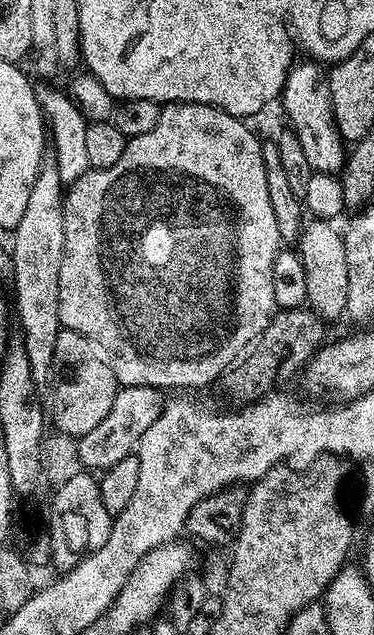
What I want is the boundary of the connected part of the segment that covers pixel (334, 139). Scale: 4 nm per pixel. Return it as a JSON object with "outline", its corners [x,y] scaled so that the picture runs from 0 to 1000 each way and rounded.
{"outline":[[[789,99],[778,106],[775,115],[765,118],[765,132],[754,137],[749,165],[754,164],[767,186],[775,187],[775,195],[770,195],[773,206],[783,208],[789,217],[797,219],[797,228],[813,243],[813,249],[824,249],[824,261],[845,271],[904,274],[917,269],[930,233],[914,219],[914,213],[904,209],[904,200],[893,197],[893,175],[888,173],[888,161],[882,159],[882,142],[866,131],[864,115],[861,120],[850,115],[853,102],[848,99],[818,99],[829,101]]]}

